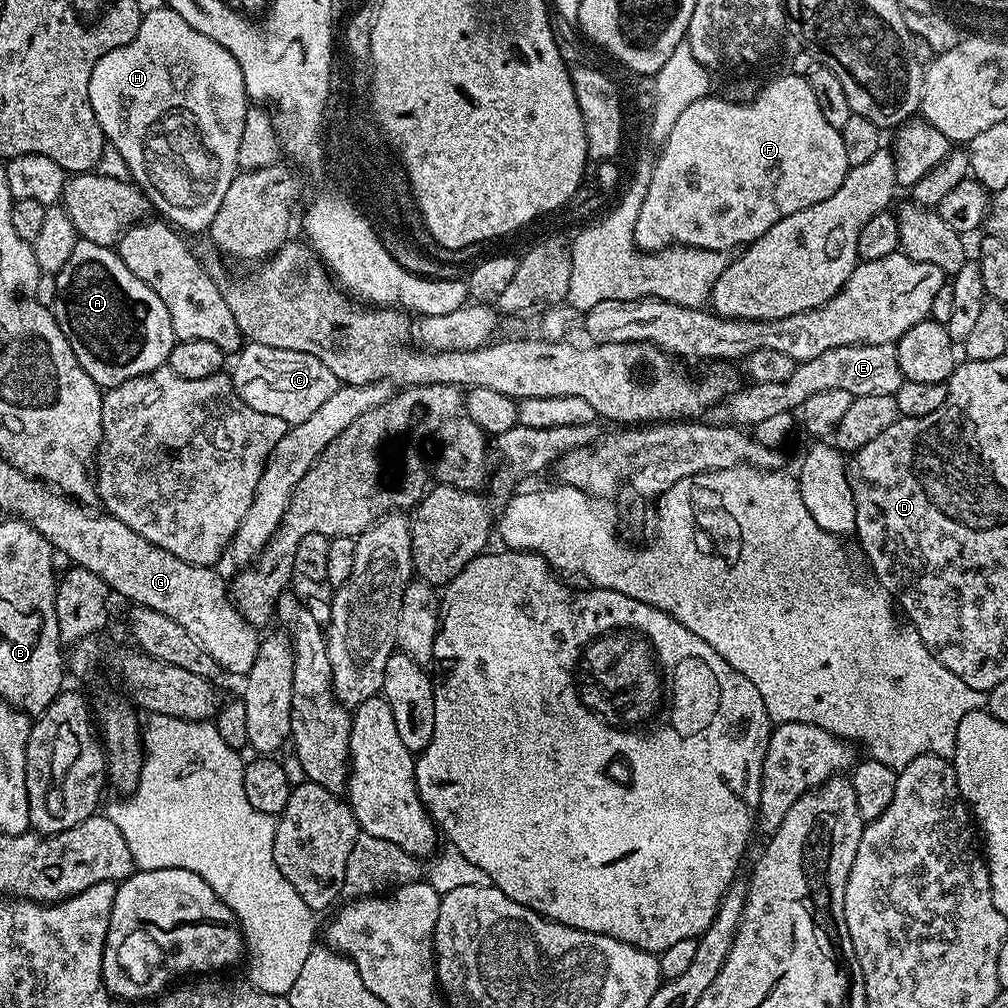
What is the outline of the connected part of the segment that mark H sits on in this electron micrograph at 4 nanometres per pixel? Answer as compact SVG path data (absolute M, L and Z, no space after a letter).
M167 6L152 8L141 18L136 33L129 40L127 37L117 48L98 58L90 74L90 106L94 106L94 118L98 118L98 126L104 132L105 141L116 148L118 154L122 154L122 158L126 158L129 177L148 197L149 205L155 211L157 208L161 212L157 213L167 223L185 233L200 232L203 228L204 231L211 229L214 214L218 214L218 206L222 206L222 198L226 198L226 190L230 190L230 182L238 174L238 142L242 142L242 130L246 126L246 114L250 107L242 70L238 62L234 62L234 54L230 54L226 46L214 42L214 38L206 38L202 30L194 30L194 26L190 26L190 22L186 22L182 14L178 14L174 9Z

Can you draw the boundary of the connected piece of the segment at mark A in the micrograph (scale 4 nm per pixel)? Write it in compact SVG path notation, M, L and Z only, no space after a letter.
M77 239L74 254L70 254L66 266L62 266L54 278L54 284L54 311L58 326L62 334L66 334L66 342L70 342L70 350L74 350L82 370L86 370L101 389L113 388L130 378L144 376L167 365L172 347L178 343L170 322L170 310L166 310L166 302L162 302L162 298L158 298L158 294L150 290L142 278L136 277L126 262L122 262L119 251Z

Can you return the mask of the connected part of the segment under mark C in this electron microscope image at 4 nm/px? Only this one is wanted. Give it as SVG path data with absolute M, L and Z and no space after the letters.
M248 342L235 353L234 360L236 365L230 369L230 375L238 398L242 398L250 410L274 414L274 418L282 418L290 426L306 422L306 418L310 418L338 387L336 376L309 352L278 350L274 346Z

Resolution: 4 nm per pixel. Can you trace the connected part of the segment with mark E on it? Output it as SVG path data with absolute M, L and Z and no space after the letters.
M851 344L826 350L818 358L797 363L794 374L782 382L749 383L749 388L737 387L731 396L707 409L706 416L715 425L754 426L773 414L786 414L799 409L801 404L822 390L846 390L854 398L866 394L893 395L902 377L896 349L890 344Z

